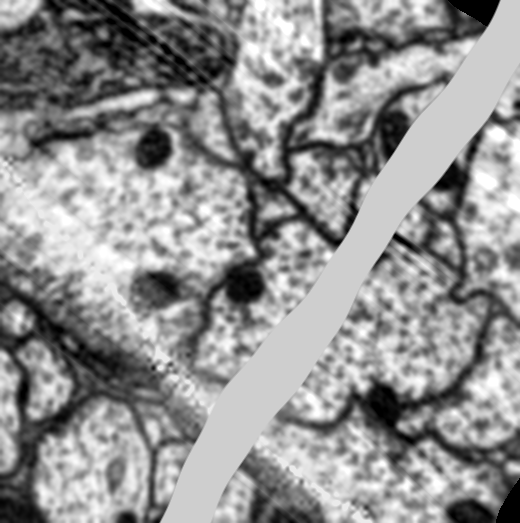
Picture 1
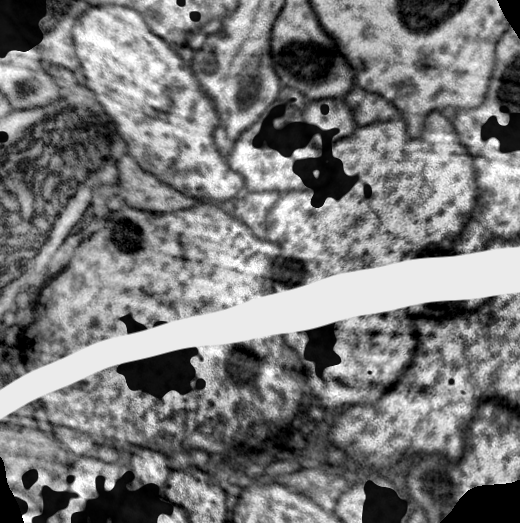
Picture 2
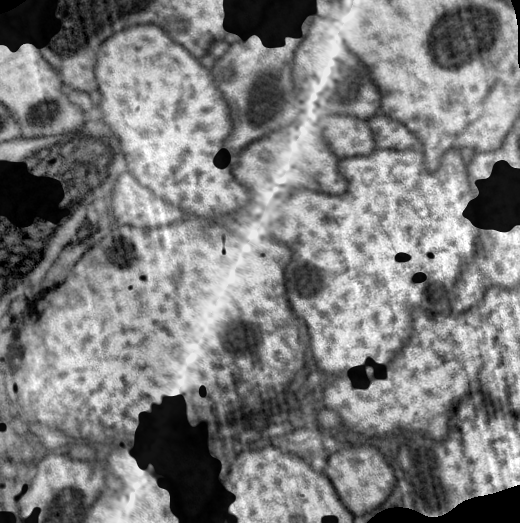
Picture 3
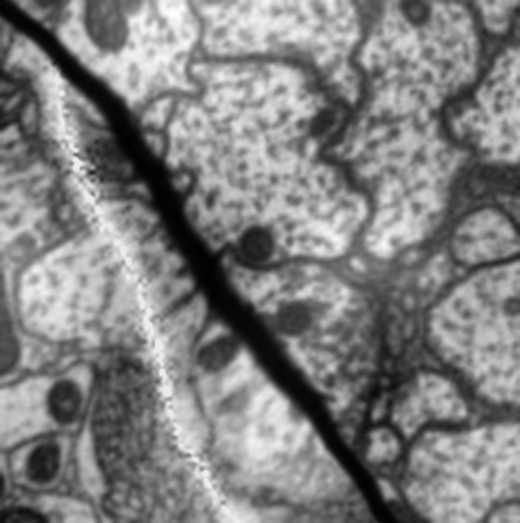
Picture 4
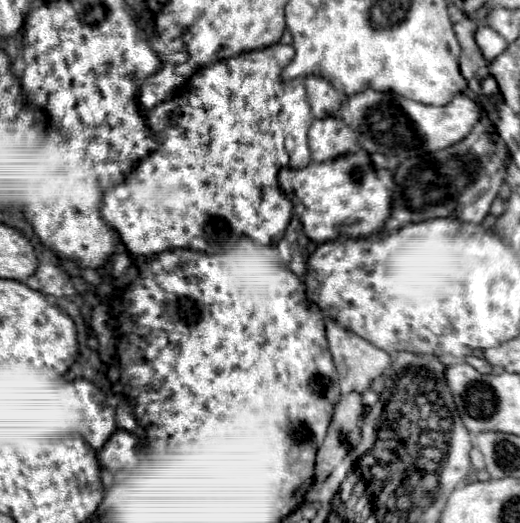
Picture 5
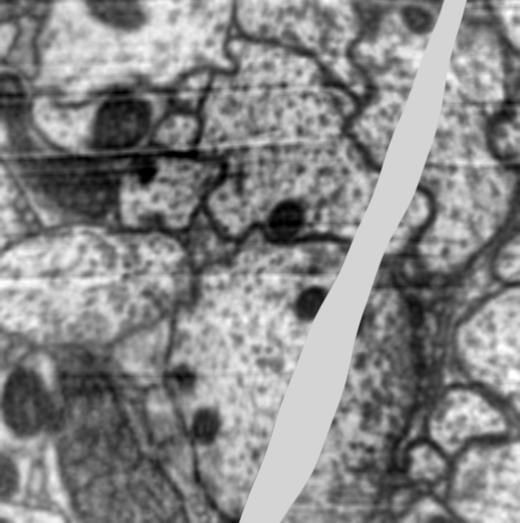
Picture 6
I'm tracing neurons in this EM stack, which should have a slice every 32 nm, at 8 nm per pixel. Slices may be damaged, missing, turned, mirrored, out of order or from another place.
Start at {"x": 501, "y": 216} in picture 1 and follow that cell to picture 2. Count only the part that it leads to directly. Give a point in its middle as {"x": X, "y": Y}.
{"x": 371, "y": 5}

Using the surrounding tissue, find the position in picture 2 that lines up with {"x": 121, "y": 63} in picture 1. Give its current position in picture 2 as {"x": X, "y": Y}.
{"x": 44, "y": 184}

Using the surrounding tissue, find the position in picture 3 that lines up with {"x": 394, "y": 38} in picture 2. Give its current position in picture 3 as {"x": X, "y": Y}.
{"x": 422, "y": 72}

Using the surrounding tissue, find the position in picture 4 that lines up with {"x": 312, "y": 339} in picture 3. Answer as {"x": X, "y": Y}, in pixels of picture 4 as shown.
{"x": 311, "y": 257}

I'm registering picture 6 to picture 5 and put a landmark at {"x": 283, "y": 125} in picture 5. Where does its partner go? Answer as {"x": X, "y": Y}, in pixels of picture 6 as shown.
{"x": 226, "y": 115}

